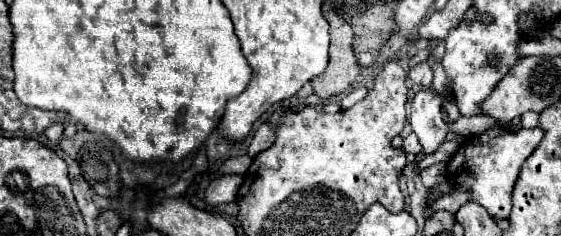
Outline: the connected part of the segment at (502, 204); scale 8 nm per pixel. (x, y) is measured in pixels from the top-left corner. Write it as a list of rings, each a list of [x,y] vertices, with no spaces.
[[[501,128],[487,130],[481,136],[469,138],[461,144],[457,154],[449,162],[449,178],[453,184],[465,184],[473,192],[473,200],[481,204],[491,216],[497,218],[509,218],[511,214],[511,192],[517,182],[519,170],[523,162],[531,156],[531,152],[537,148],[537,144],[543,138],[543,130],[531,128],[531,130],[519,130],[519,132],[501,132]]]

